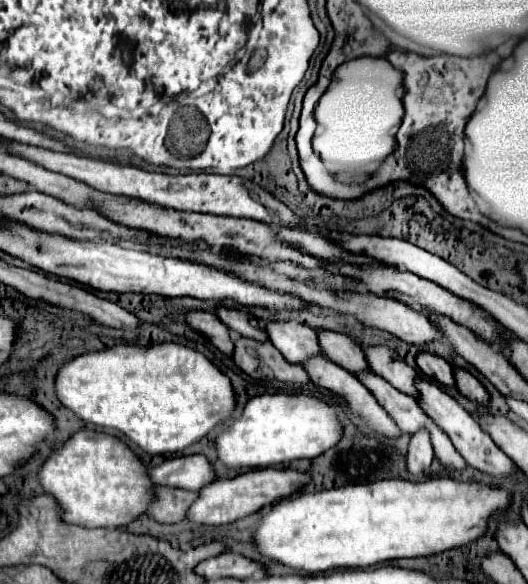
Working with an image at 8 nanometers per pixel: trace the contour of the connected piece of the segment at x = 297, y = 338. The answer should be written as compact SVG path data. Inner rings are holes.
M295 320L267 322L267 334L269 334L271 344L291 364L301 364L307 356L321 354L315 330L301 322L295 322Z

